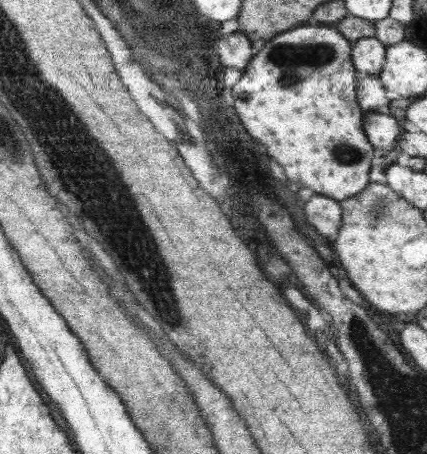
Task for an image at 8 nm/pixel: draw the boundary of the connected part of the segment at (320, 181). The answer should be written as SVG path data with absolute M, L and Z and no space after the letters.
M316 25L316 27L298 27L298 29L292 29L292 31L286 31L286 33L280 33L280 35L274 36L269 39L262 46L262 49L258 53L253 54L248 62L248 65L242 71L238 81L230 88L230 96L234 97L233 107L235 113L244 127L244 131L260 145L266 147L268 155L284 169L284 175L288 177L288 181L296 183L300 189L312 189L314 193L318 195L333 198L334 201L341 202L348 199L362 191L368 183L368 169L370 169L370 159L372 159L372 147L368 145L366 141L366 135L362 131L362 111L356 103L357 95L354 95L354 67L352 67L353 61L350 61L350 45L346 41L346 37L331 25Z

